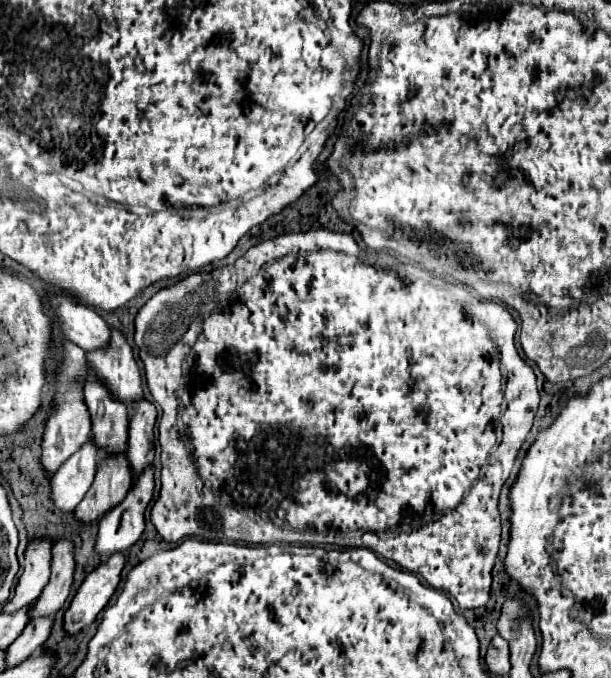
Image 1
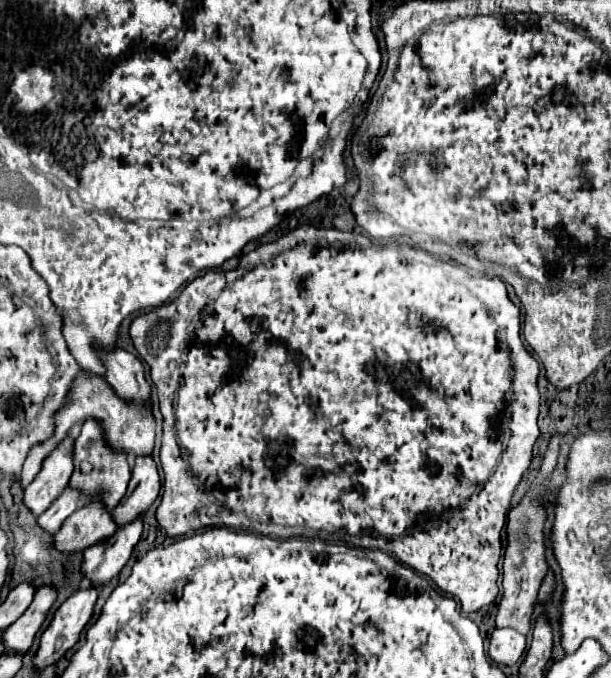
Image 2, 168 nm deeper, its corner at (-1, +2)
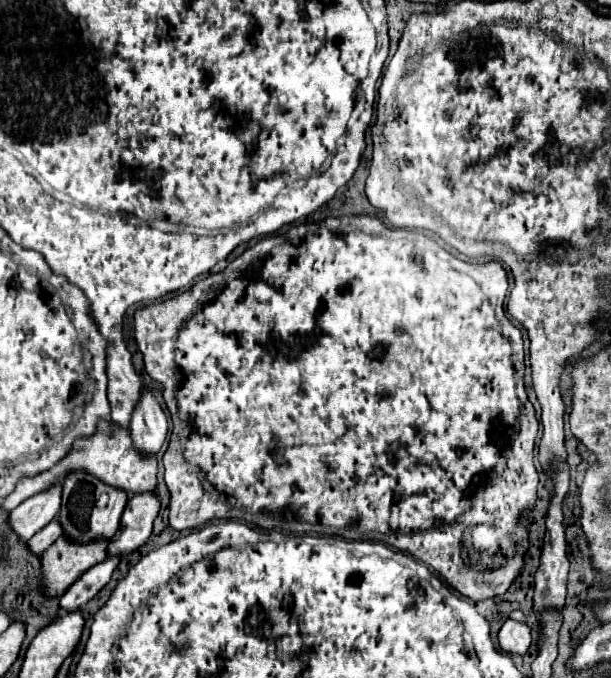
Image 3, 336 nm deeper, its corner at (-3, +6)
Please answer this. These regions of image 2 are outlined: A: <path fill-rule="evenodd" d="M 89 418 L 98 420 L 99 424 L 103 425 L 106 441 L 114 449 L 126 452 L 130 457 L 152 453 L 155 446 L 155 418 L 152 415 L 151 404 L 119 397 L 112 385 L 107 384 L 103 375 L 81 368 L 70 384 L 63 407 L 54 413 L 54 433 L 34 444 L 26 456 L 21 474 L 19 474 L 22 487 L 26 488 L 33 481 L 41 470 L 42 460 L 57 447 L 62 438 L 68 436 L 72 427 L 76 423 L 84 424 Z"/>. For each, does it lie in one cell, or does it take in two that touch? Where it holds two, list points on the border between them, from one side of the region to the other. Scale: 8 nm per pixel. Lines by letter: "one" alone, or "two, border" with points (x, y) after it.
A: one

